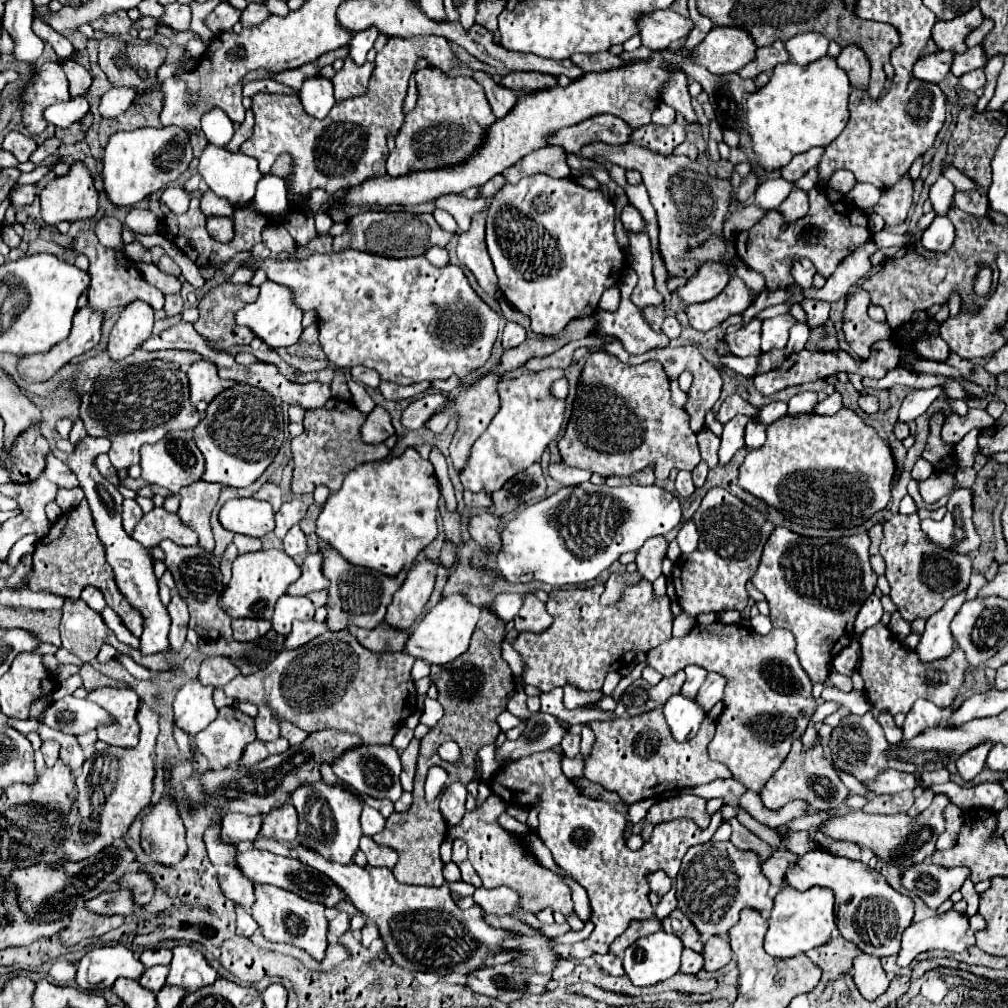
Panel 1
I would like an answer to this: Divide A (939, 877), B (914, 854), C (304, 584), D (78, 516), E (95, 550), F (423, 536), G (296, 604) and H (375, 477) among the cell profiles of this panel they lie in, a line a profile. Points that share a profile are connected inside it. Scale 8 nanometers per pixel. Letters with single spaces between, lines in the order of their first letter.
A
B
C
D E
F H
G

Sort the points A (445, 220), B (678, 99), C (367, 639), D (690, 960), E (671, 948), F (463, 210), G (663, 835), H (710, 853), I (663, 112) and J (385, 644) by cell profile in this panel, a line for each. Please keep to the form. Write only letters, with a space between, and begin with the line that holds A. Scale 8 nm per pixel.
A
B
C J
D
E
F
G
H
I

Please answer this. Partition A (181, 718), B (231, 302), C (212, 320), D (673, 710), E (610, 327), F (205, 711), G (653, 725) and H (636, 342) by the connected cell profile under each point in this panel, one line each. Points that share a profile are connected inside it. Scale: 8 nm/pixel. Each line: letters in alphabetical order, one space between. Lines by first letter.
A F
B C
D
E H
G

